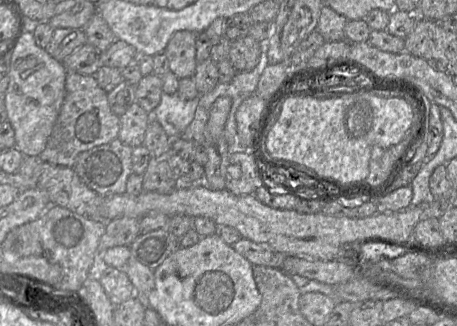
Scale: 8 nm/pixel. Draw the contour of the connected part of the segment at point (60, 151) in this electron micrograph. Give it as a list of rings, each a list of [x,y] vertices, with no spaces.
[[[67,71],[65,98],[47,145],[39,156],[42,162],[73,168],[81,153],[118,138],[120,116],[110,109],[107,94],[94,75]]]

